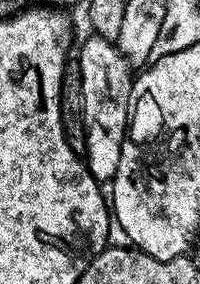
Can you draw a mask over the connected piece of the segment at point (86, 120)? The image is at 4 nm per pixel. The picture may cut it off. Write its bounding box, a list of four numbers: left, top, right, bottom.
[76,34,134,182]

